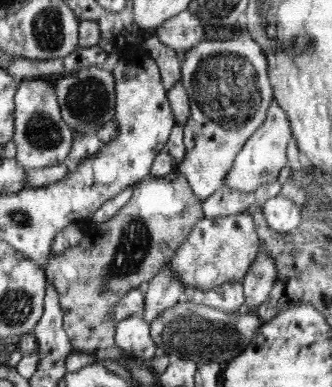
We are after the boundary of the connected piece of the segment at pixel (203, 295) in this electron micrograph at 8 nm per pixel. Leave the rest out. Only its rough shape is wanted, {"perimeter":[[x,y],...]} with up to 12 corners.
{"perimeter":[[244,281],[211,290],[184,287],[187,301],[225,312],[245,309]]}

